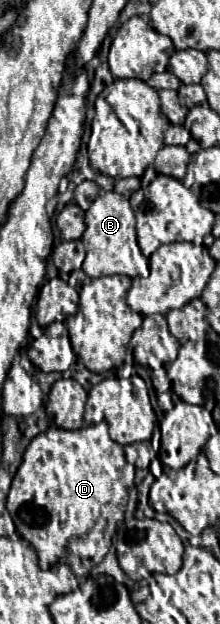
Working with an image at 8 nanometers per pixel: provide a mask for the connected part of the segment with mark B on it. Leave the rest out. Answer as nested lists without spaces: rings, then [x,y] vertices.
[[[109,191],[99,195],[93,205],[85,213],[85,233],[81,237],[87,257],[82,264],[82,270],[89,277],[103,277],[103,275],[127,275],[127,277],[149,276],[149,261],[141,253],[137,243],[136,219],[129,207],[129,199],[123,195]]]

